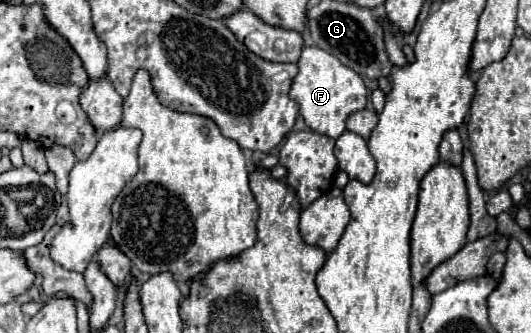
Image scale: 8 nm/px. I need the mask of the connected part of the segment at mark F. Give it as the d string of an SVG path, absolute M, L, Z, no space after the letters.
M304 47L296 65L298 75L292 79L288 95L298 103L300 115L312 131L326 133L328 137L338 139L346 131L346 117L354 113L354 109L366 107L368 89L362 77L320 47Z

